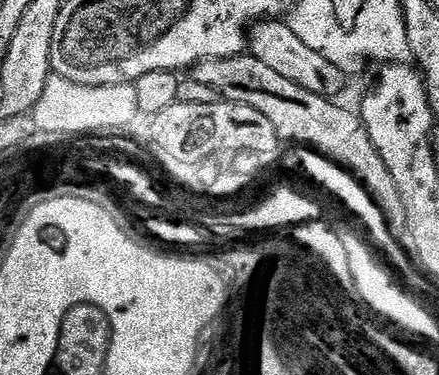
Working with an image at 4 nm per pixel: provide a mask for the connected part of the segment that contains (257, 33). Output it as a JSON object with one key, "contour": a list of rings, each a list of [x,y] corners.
{"contour":[[[268,18],[255,21],[249,29],[249,52],[257,58],[257,62],[265,62],[265,66],[289,78],[289,82],[297,82],[297,86],[301,86],[301,90],[309,90],[309,94],[335,98],[343,88],[343,69],[333,66],[333,62],[329,62],[329,58],[322,54],[317,54],[317,50],[305,46],[305,42],[301,42],[301,38],[293,34],[290,23],[282,19]]]}

